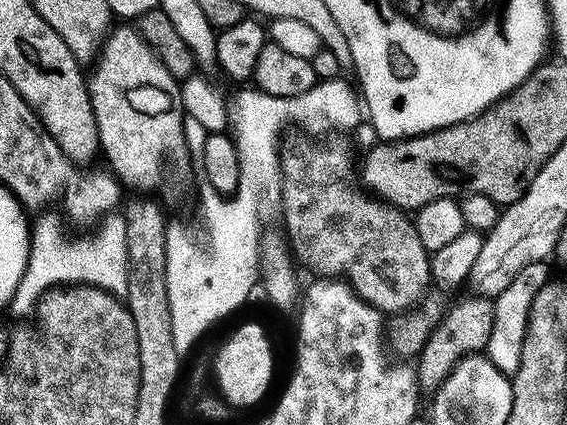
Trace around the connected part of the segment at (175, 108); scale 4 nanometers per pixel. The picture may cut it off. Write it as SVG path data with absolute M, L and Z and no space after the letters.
M126 23L119 25L122 25L119 29L118 26L111 28L106 34L93 66L94 74L90 73L88 77L101 156L106 156L105 164L127 190L138 189L134 191L142 195L157 195L163 202L178 201L186 193L186 180L196 173L195 162L194 165L190 162L191 142L184 135L187 122L184 120L182 90L176 78L164 68L162 60L151 51L148 43L144 43L137 28L130 26L129 29Z

